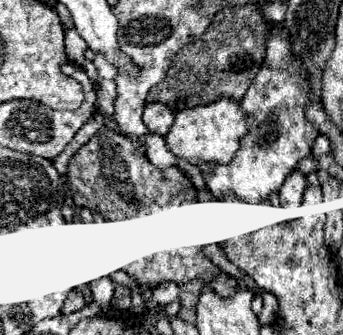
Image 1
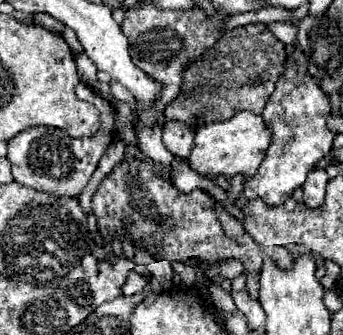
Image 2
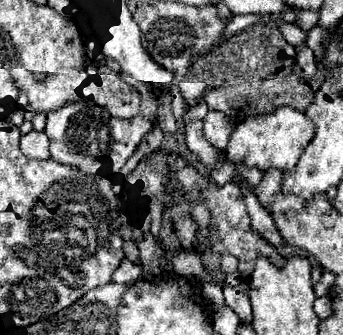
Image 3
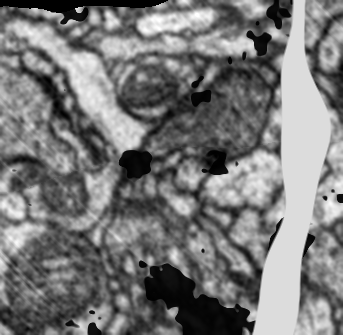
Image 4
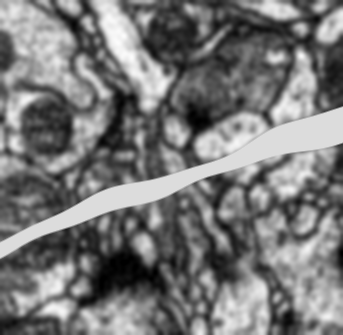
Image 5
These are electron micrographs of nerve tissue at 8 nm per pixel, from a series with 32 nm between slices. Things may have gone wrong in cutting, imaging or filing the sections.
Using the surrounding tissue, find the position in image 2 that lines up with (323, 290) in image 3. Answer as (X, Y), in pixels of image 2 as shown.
(331, 282)

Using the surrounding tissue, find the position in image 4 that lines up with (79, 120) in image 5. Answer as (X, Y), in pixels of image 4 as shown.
(91, 178)

